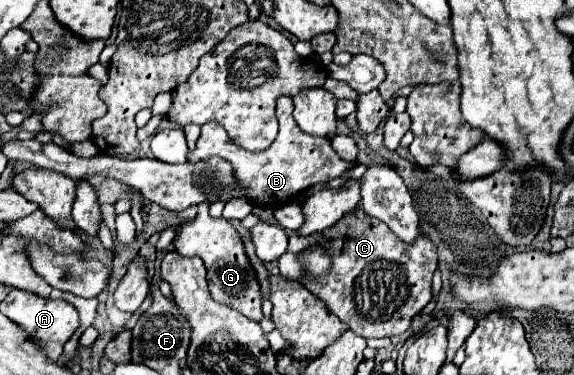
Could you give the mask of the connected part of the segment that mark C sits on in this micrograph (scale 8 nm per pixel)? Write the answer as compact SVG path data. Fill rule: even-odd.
M355 209L347 213L335 227L327 229L319 245L327 245L331 257L335 257L335 265L327 277L301 283L311 287L311 293L315 293L345 325L349 325L353 333L359 333L361 337L401 335L409 329L411 319L431 301L431 277L437 269L437 251L427 235L415 241L415 245L403 245L403 241L399 241L399 237L395 237L395 233L391 233L383 221L367 217L361 209Z

